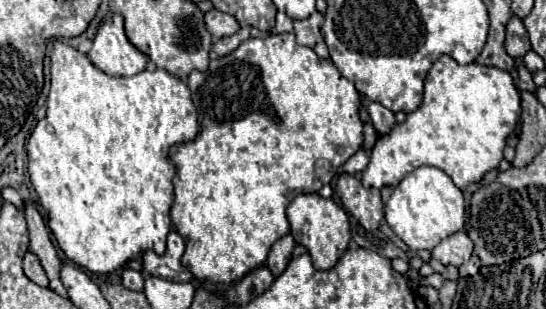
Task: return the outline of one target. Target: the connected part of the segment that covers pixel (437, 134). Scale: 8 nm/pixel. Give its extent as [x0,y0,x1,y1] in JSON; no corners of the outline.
[360,56,520,190]

